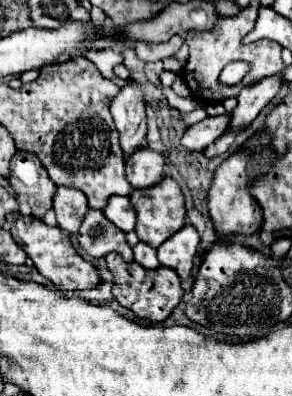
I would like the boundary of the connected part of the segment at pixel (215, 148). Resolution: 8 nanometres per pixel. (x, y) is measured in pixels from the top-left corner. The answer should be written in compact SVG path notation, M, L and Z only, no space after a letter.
M246 124L244 127L241 127L234 132L220 136L214 143L210 144L205 149L204 154L206 157L213 158L227 152L230 146L234 143L237 135L246 130L249 126L250 124Z

